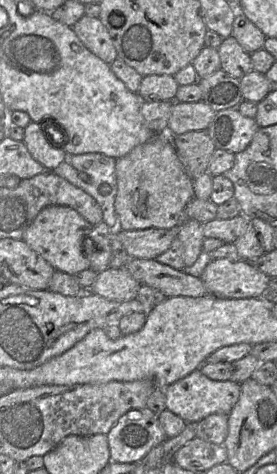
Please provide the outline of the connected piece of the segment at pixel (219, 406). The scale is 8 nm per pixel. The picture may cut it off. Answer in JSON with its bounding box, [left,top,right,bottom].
[163,369,241,423]

